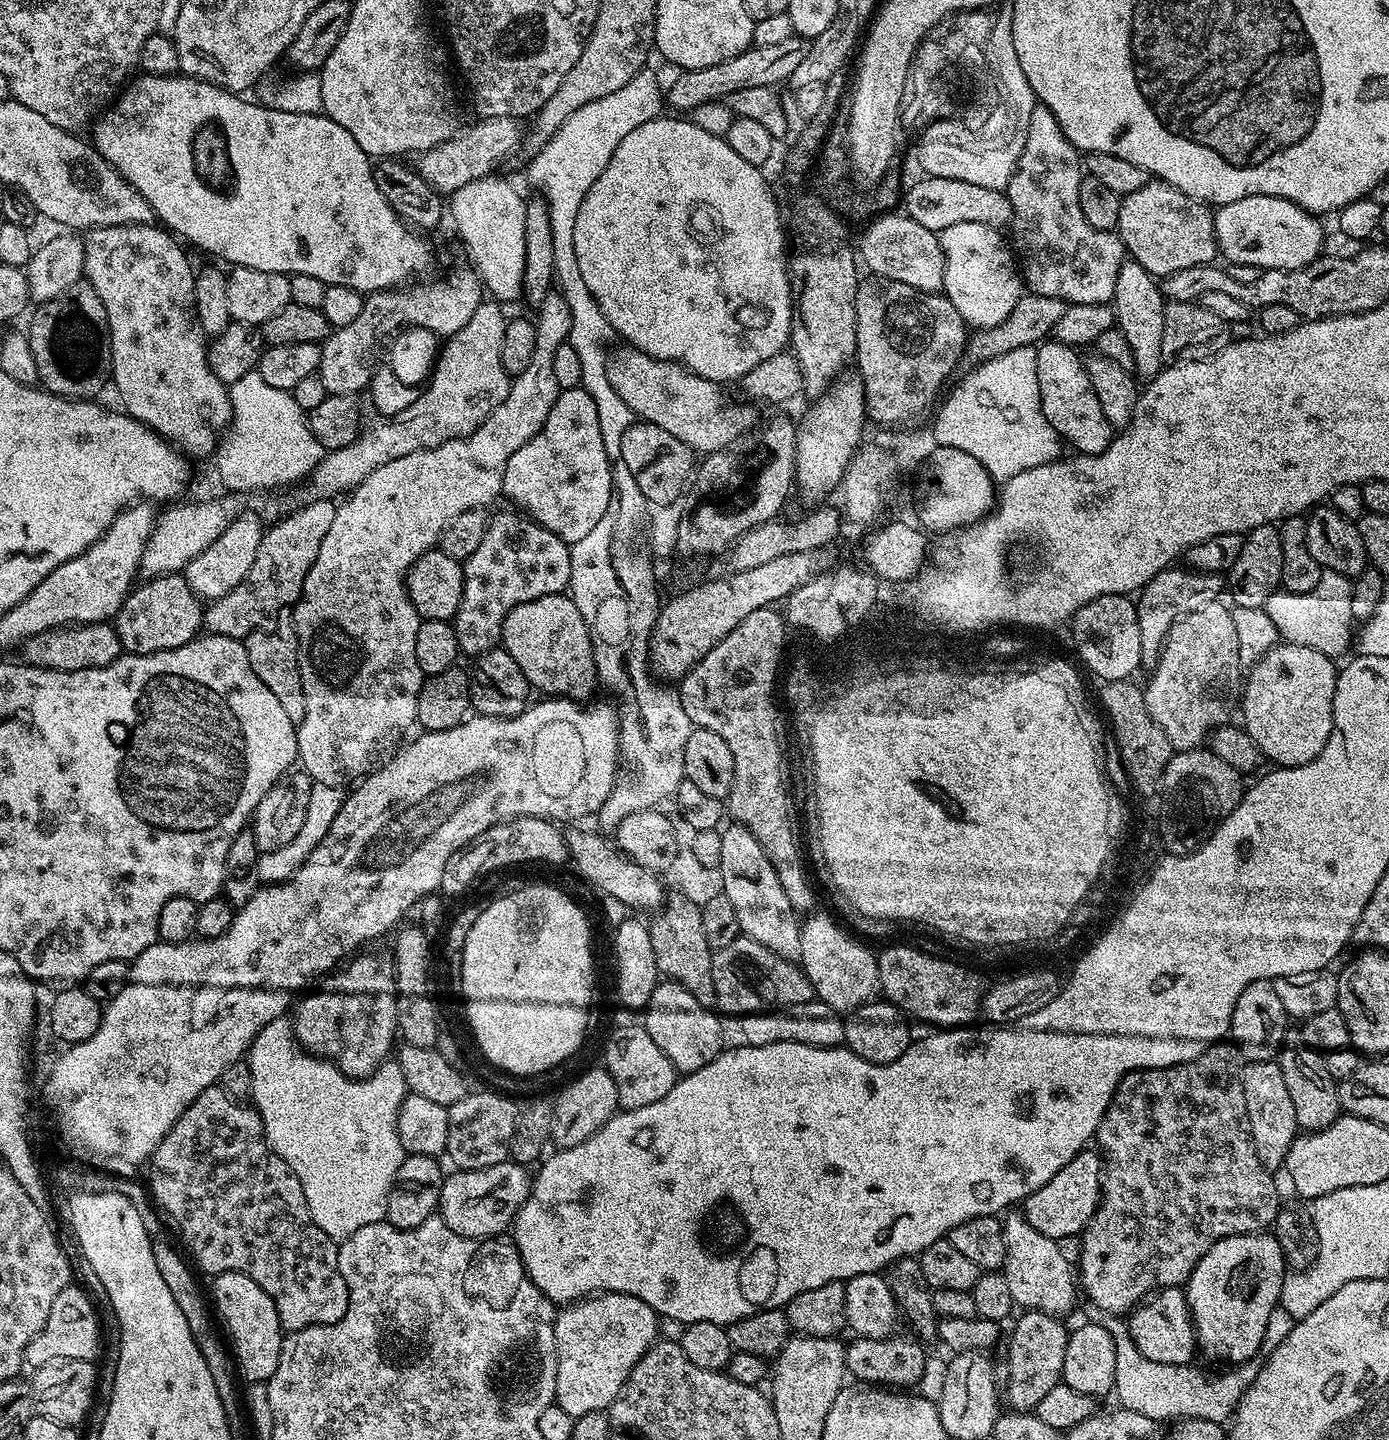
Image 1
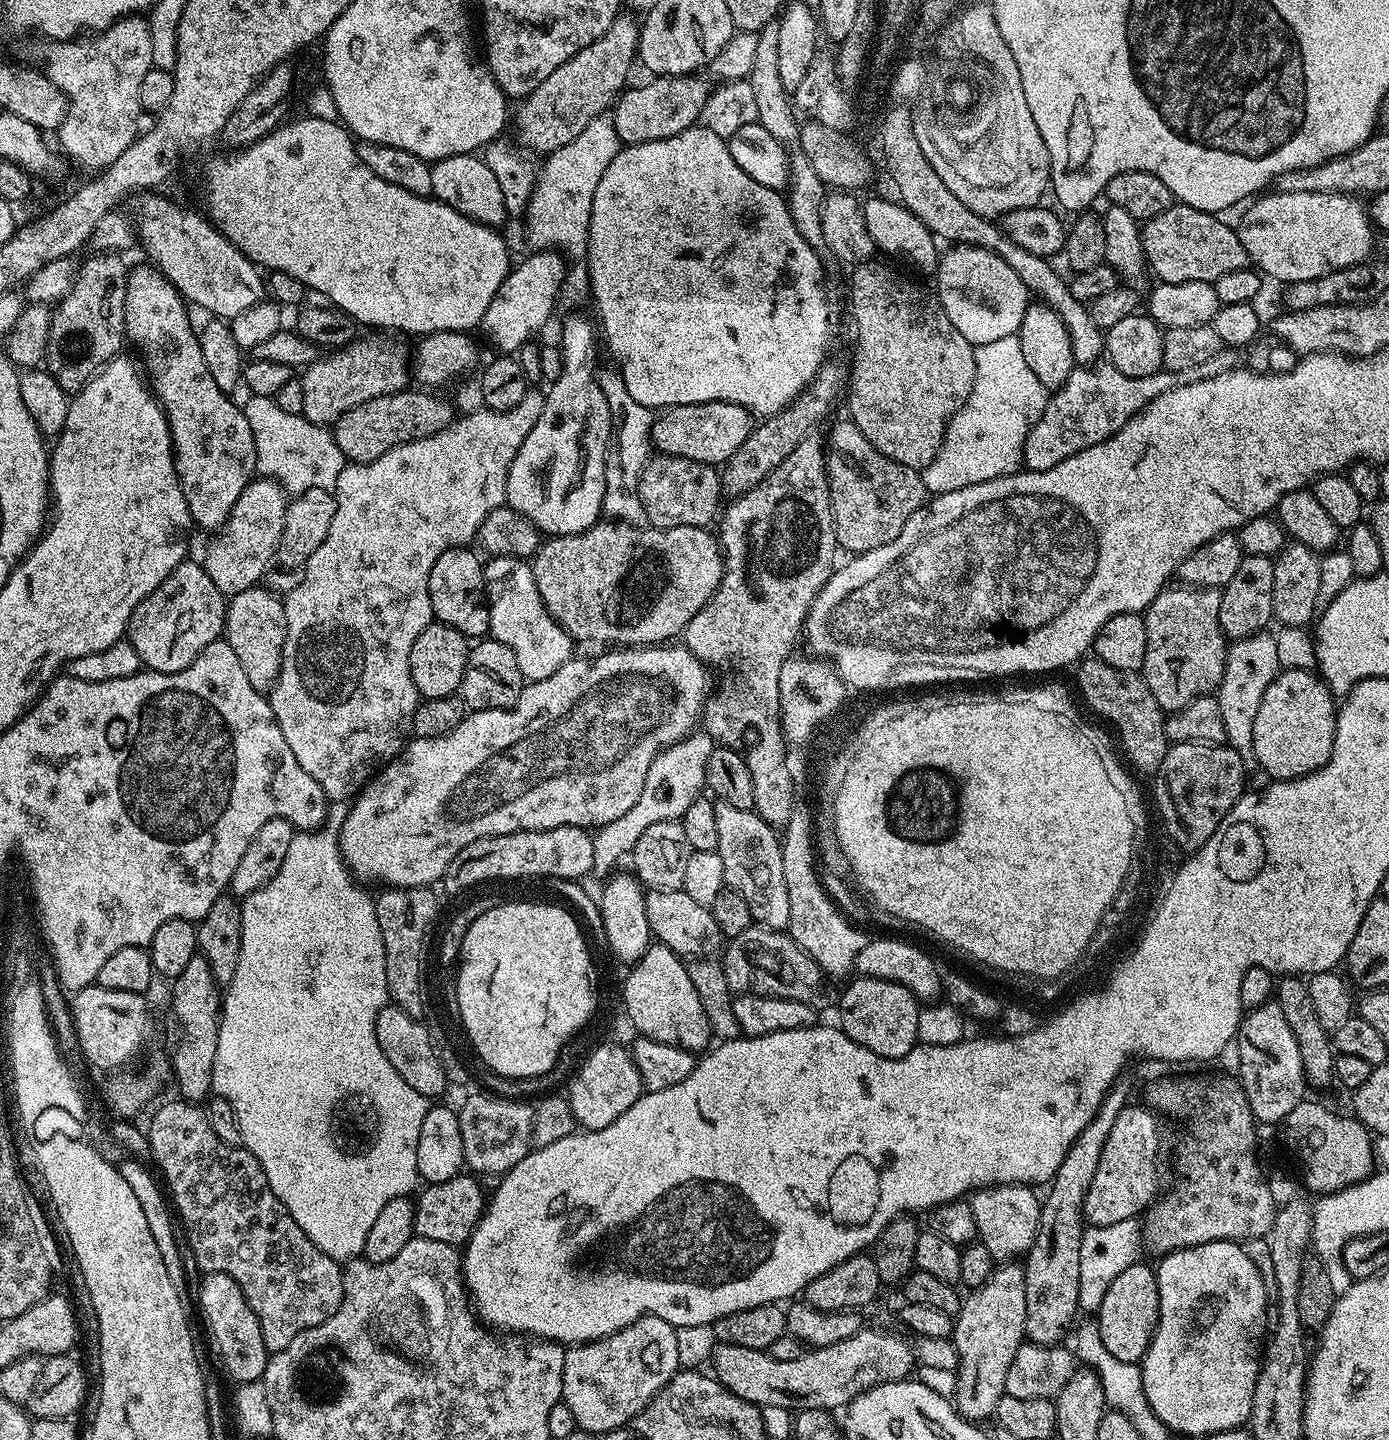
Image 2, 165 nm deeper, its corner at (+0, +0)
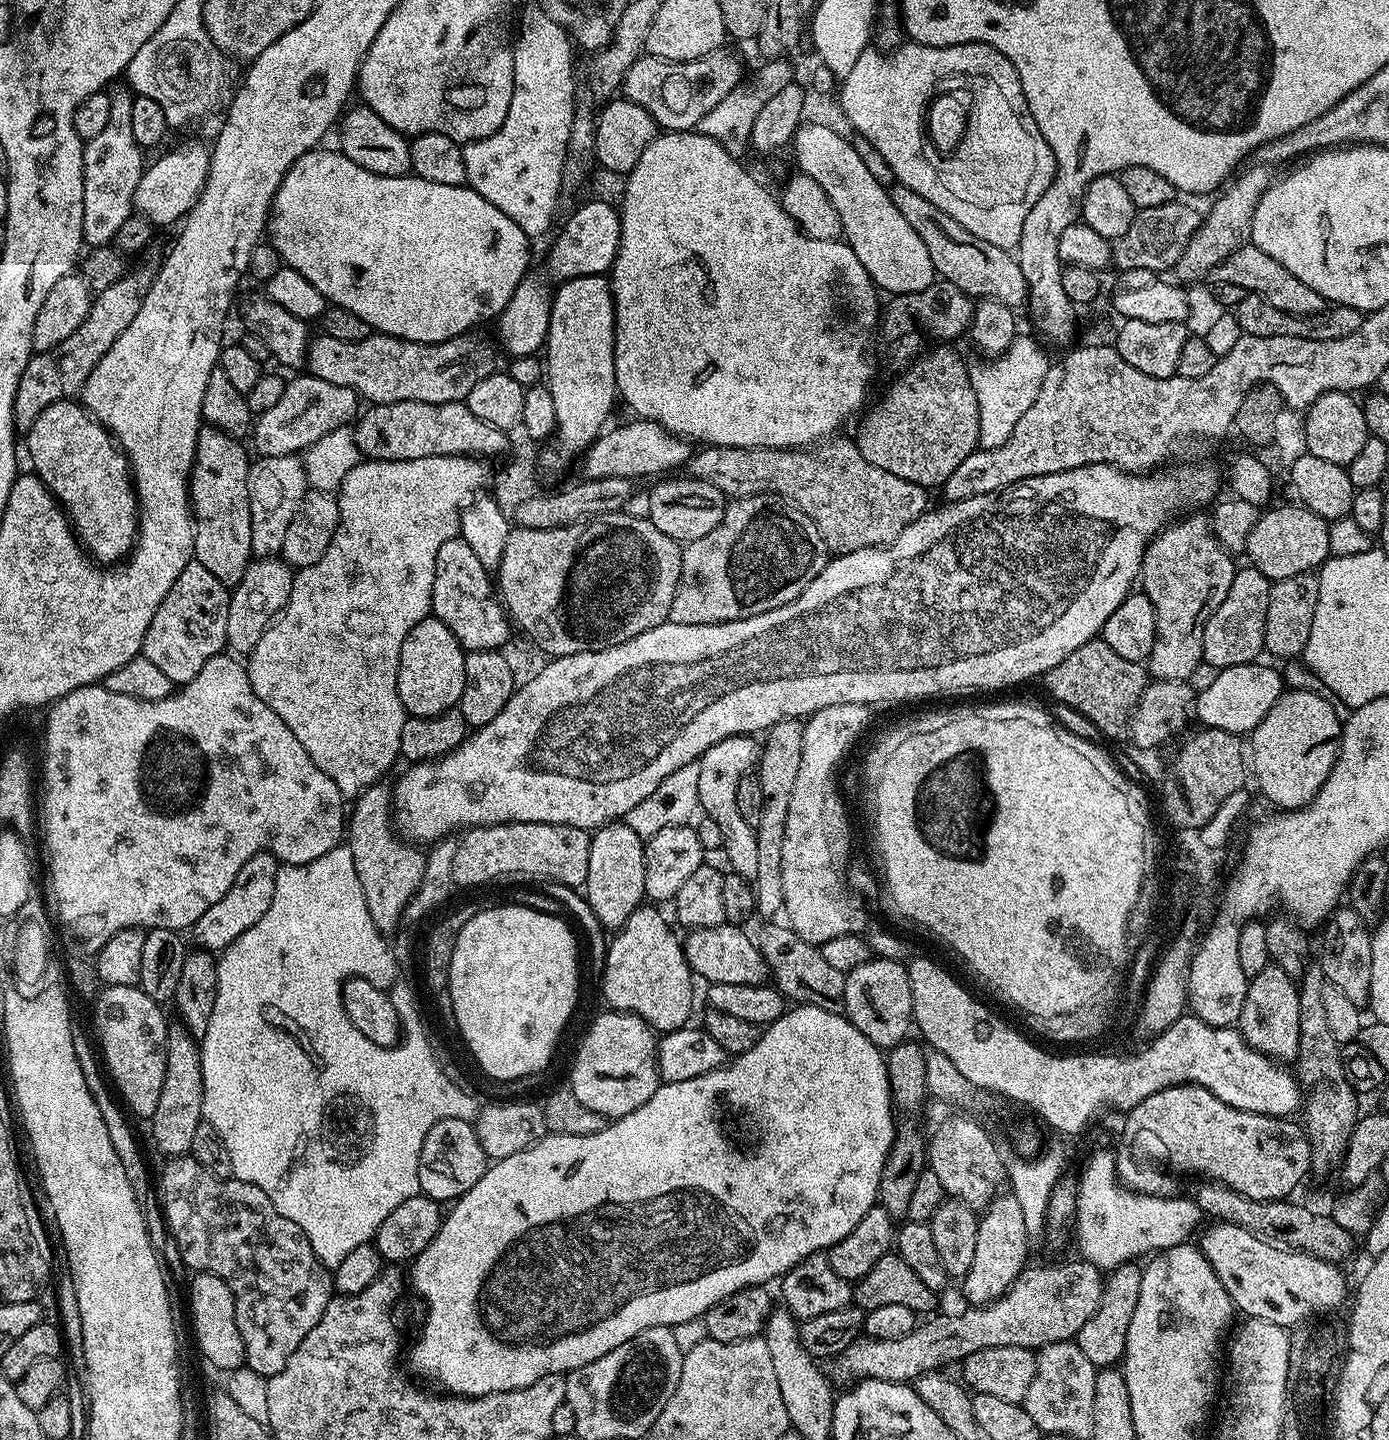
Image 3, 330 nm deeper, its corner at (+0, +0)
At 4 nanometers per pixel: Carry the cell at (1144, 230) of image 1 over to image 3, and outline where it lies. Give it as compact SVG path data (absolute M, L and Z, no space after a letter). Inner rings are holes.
M1251 242L1234 250L1234 254L1230 254L1230 258L1226 258L1216 267L1214 280L1217 284L1229 283L1240 286L1253 296L1265 296L1270 302L1270 306L1278 306L1278 310L1291 316L1317 316L1326 307L1326 302L1322 298L1322 294L1318 294L1318 290L1310 290L1310 286L1306 286L1306 282L1302 282L1302 278L1294 278L1294 274L1290 274L1290 270L1286 270L1286 266L1282 266L1282 262L1274 262L1274 258L1270 258L1270 254L1258 250L1258 246Z

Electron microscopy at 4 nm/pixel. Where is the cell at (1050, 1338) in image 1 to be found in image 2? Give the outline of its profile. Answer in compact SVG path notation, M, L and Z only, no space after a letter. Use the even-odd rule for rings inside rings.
M1113 1086L1104 1096L1102 1106L1086 1130L1074 1138L1074 1146L1066 1150L1062 1166L1052 1176L1047 1185L1048 1197L1043 1197L1040 1206L1040 1221L1034 1242L1023 1261L1026 1278L1026 1326L1024 1335L1031 1343L1059 1345L1064 1339L1064 1328L1072 1324L1072 1319L1081 1311L1079 1306L1078 1265L1081 1255L1082 1236L1086 1229L1083 1214L1084 1199L1090 1182L1098 1168L1098 1158L1102 1156L1102 1146L1114 1126L1114 1118L1129 1103L1128 1096Z

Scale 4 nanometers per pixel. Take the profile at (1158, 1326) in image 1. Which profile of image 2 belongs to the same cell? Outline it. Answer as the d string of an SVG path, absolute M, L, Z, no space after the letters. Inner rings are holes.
M1137 1262L1122 1270L1102 1300L1099 1309L1094 1313L1094 1323L1100 1331L1102 1343L1110 1353L1114 1354L1121 1362L1139 1365L1143 1361L1146 1350L1152 1341L1152 1335L1158 1322L1158 1282L1156 1281L1156 1269L1150 1263Z

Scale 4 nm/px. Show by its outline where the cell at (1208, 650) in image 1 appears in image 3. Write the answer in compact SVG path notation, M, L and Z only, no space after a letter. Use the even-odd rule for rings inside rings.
M1204 514L1181 515L1162 529L1144 551L1142 591L1150 598L1156 619L1156 637L1146 668L1158 680L1188 680L1196 667L1201 667L1204 627L1222 598L1226 598L1238 567L1228 549L1212 535L1209 517L1200 515Z

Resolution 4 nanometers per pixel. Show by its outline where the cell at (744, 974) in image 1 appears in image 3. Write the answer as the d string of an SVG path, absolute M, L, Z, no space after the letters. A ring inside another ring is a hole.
M776 922L765 923L768 925L761 930L760 936L758 935L758 943L774 987L796 1004L809 1004L818 1006L822 1010L843 1013L845 973L834 970L834 966L827 964L826 958L822 958L819 947L798 938L796 931L788 927L787 923L772 923Z

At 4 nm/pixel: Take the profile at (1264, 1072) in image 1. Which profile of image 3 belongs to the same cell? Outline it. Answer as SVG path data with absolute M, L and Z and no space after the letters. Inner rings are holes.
M1269 962L1259 974L1248 981L1246 998L1242 1002L1238 1031L1254 1050L1277 1062L1295 1061L1298 1054L1298 1002L1300 990L1297 981L1277 964Z

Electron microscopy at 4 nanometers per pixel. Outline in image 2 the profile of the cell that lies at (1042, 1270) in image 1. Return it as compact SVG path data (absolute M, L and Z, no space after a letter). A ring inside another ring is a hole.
M993 1184L991 1188L977 1188L971 1193L976 1235L979 1243L990 1250L993 1261L1012 1262L1030 1250L1040 1221L1041 1197L1035 1196L1027 1184Z

